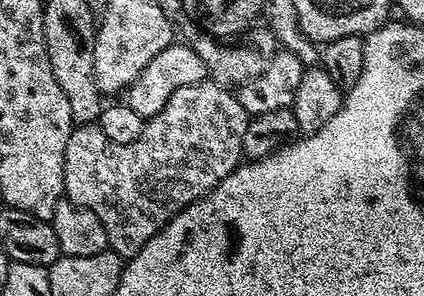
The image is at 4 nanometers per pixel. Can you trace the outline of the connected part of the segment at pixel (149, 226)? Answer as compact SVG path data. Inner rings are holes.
M206 78L195 82L195 86L175 90L167 106L163 106L159 114L146 119L143 134L139 134L135 142L111 142L103 130L91 124L74 127L63 164L64 195L73 204L91 210L95 218L103 222L110 249L122 258L139 254L139 250L143 250L145 243L161 231L167 221L178 216L188 204L208 196L212 188L219 186L219 182L242 163L243 134L247 134L250 119L238 97L226 85Z

